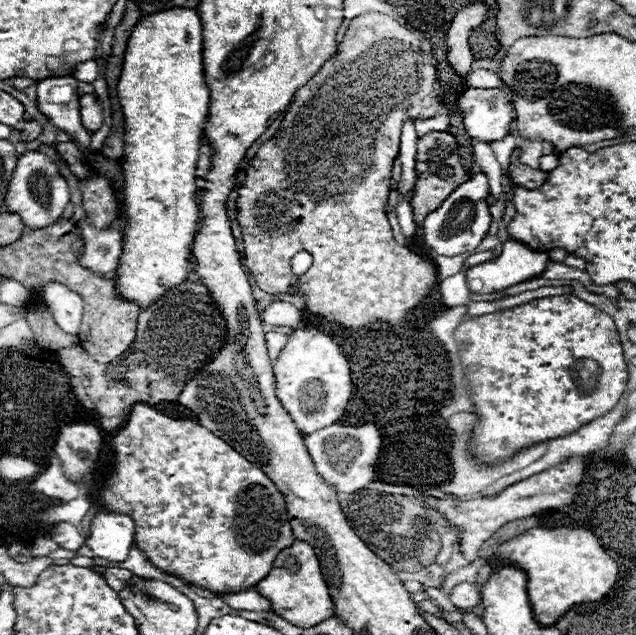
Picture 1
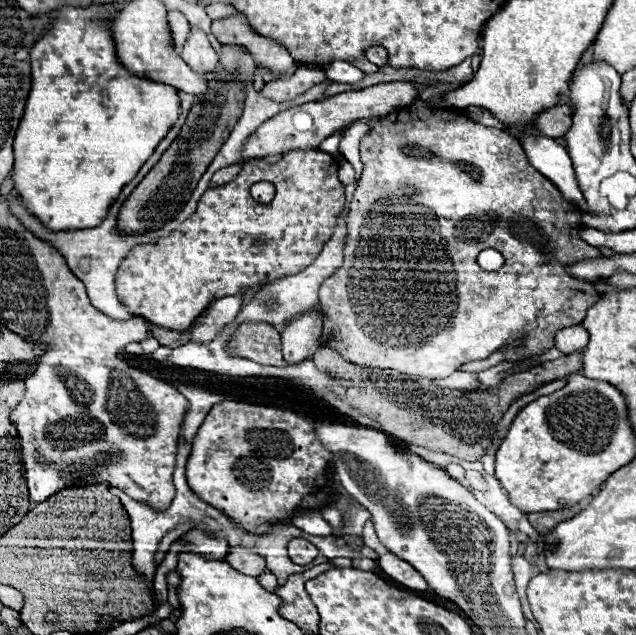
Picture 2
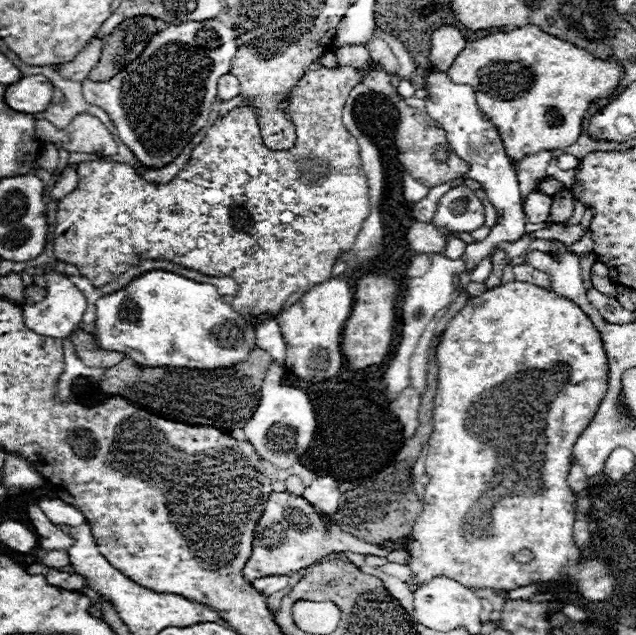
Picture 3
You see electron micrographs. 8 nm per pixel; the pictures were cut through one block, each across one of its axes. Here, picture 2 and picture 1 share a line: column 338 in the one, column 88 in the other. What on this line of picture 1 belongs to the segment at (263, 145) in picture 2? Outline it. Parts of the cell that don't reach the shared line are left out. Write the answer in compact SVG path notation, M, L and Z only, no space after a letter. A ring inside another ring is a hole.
M94 94L80 96L80 120L82 120L82 126L90 132L94 132L102 126L104 112L102 112L102 104L98 102L98 98Z

